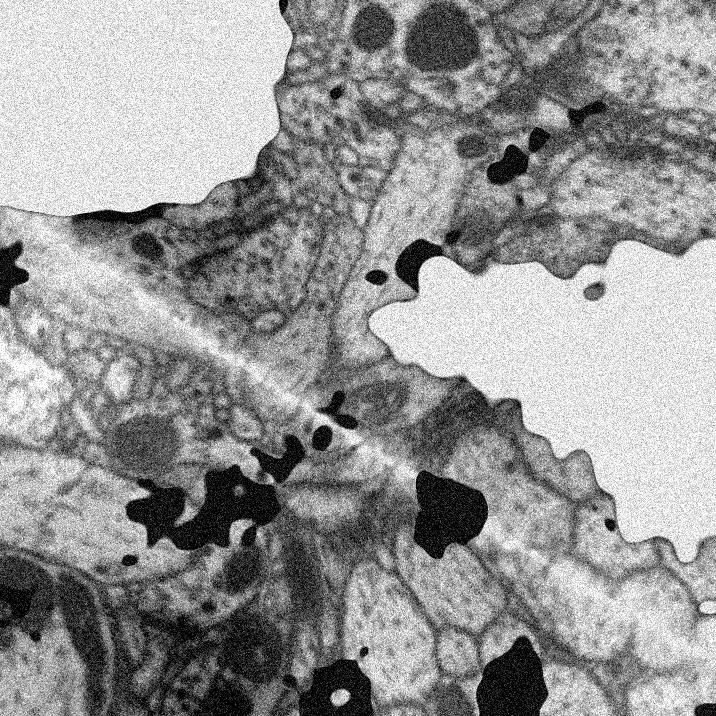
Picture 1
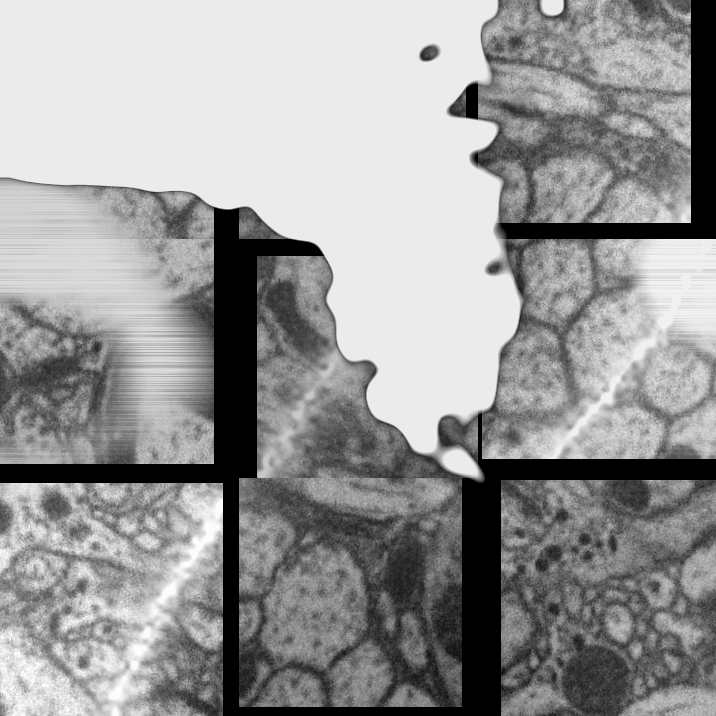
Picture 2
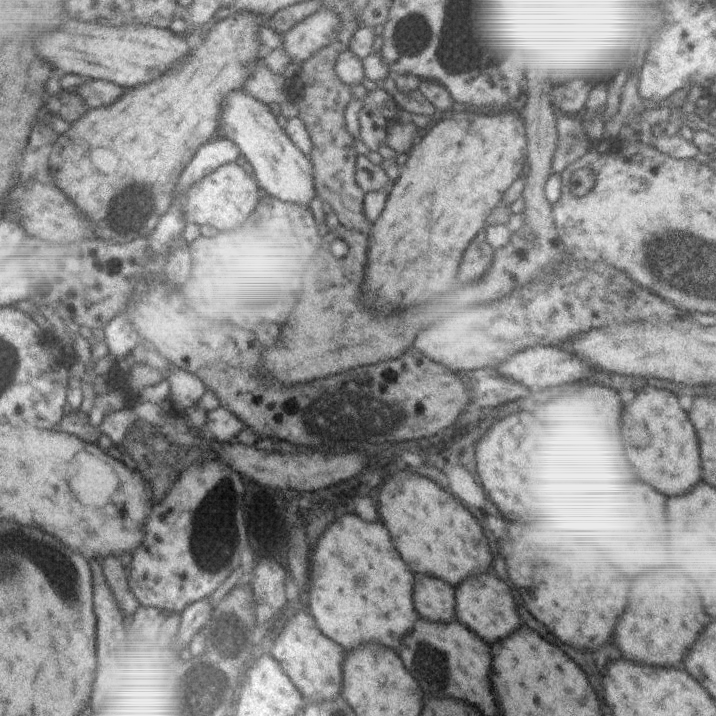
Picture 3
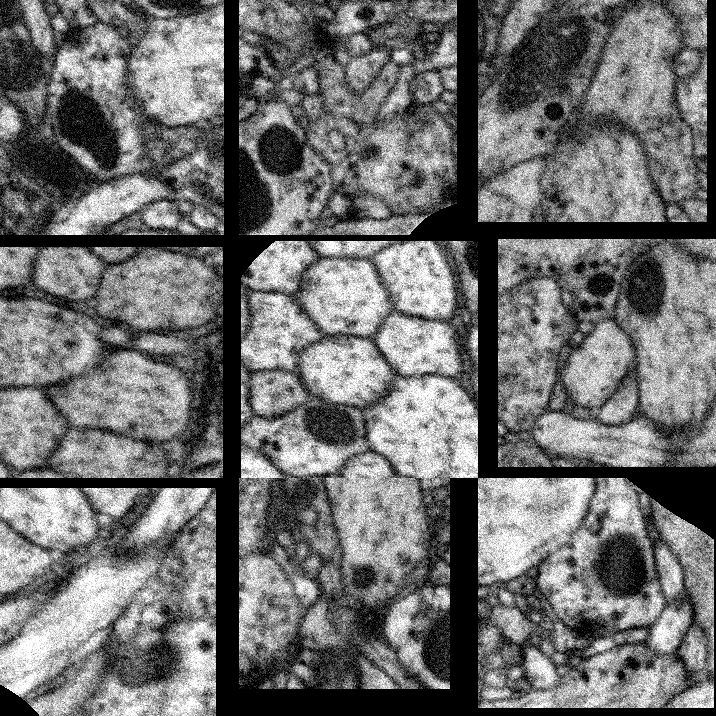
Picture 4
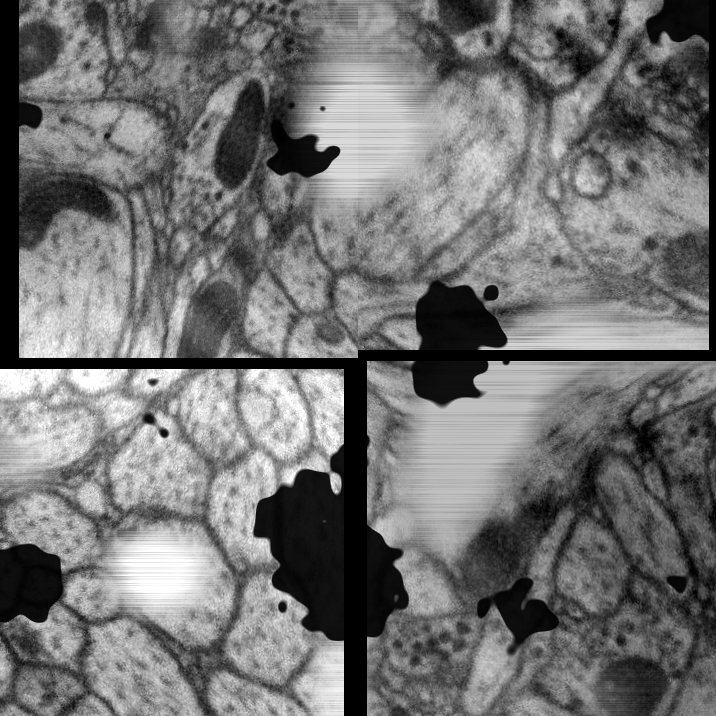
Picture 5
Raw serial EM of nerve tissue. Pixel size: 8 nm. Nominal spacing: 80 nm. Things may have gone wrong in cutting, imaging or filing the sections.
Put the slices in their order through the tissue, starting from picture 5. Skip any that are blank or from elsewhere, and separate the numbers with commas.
5, 3, 4, 1, 2

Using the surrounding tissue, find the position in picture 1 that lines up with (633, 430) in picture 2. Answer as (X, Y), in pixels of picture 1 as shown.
(561, 691)

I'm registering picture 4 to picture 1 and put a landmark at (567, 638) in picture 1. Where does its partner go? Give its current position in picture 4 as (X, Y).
(10, 309)

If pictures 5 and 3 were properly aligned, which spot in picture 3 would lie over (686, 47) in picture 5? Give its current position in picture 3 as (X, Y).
(703, 66)

